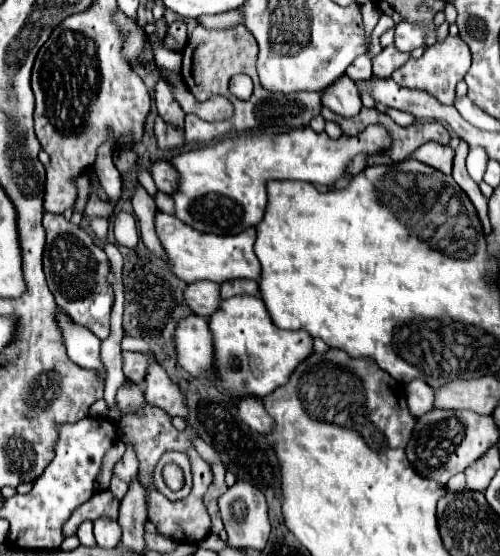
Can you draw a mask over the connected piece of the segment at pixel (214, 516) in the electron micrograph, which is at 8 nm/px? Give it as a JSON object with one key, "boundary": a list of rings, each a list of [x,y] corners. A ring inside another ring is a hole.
{"boundary":[[[219,467],[219,469],[211,469],[215,479],[213,479],[213,485],[209,487],[209,491],[205,493],[205,505],[209,509],[209,515],[211,515],[211,521],[213,521],[213,527],[211,527],[211,533],[219,535],[223,531],[223,521],[221,521],[221,515],[219,515],[219,507],[217,507],[217,499],[221,497],[221,493],[227,489],[225,485],[225,467]]]}

